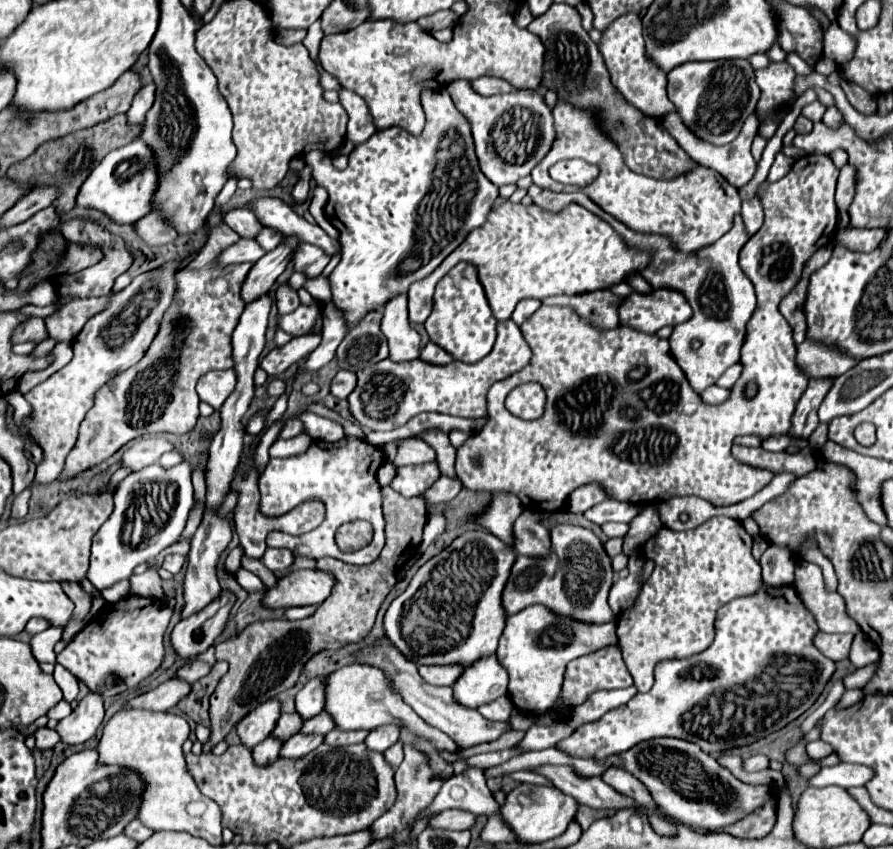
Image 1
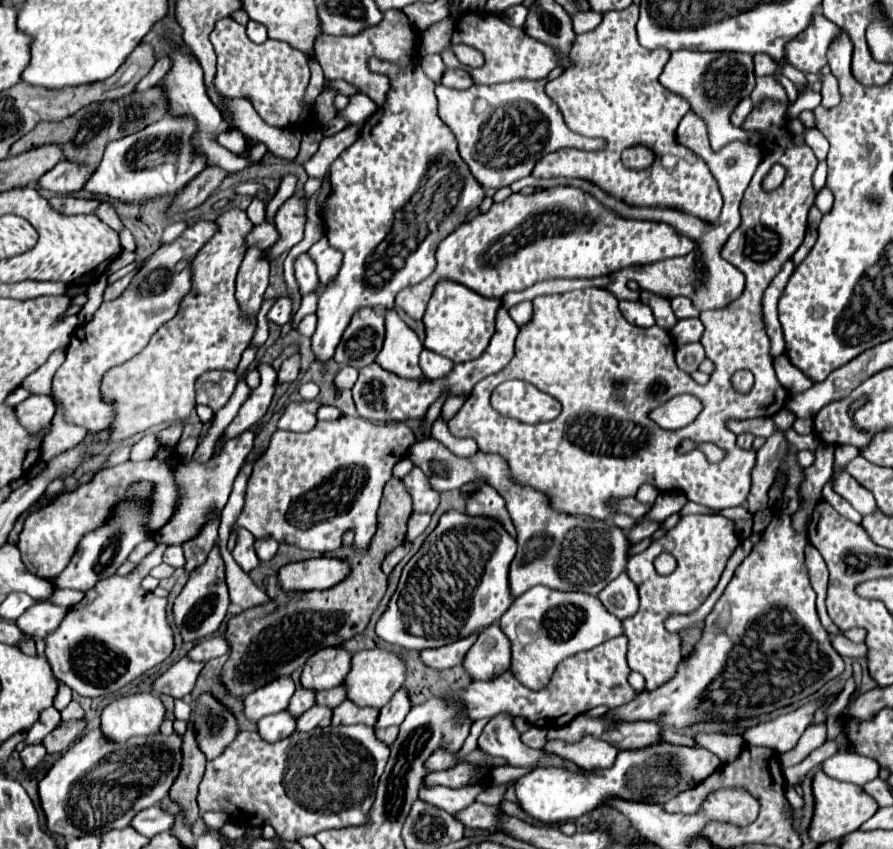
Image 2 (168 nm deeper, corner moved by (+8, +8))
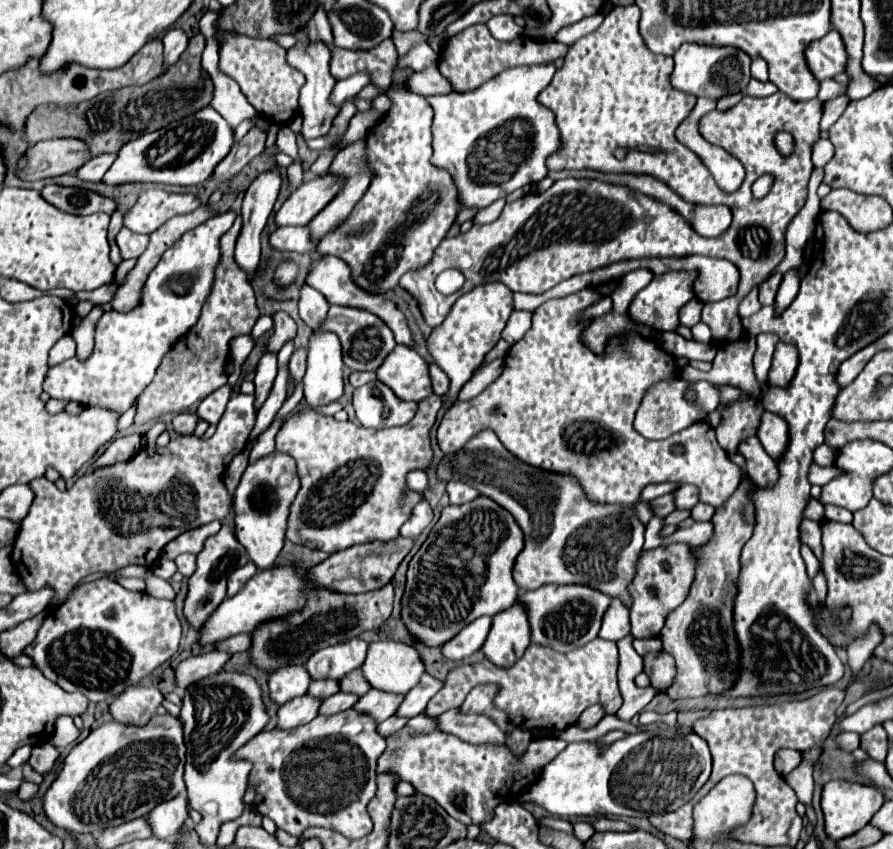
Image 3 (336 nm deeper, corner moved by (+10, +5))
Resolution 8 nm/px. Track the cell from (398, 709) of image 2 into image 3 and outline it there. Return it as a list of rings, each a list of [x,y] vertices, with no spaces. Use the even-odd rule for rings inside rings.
[[[426,673],[422,677],[422,681],[414,689],[408,691],[408,695],[404,697],[404,701],[402,701],[400,709],[396,711],[396,715],[410,719],[410,717],[416,717],[416,715],[424,713],[428,701],[434,697],[434,693],[438,693],[442,689],[442,685],[444,683],[440,679],[436,679],[436,677]]]

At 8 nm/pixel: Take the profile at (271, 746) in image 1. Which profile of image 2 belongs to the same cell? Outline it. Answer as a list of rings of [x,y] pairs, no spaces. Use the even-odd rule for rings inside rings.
[[[278,712],[272,716],[266,716],[258,722],[258,734],[266,742],[278,742],[282,738],[288,738],[294,732],[296,720],[288,712]]]

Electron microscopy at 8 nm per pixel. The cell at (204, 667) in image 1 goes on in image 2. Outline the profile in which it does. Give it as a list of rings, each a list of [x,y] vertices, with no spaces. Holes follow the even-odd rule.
[[[214,636],[214,638],[204,638],[202,642],[198,642],[188,652],[188,658],[194,658],[194,662],[208,662],[226,652],[228,652],[228,644],[226,644],[224,636]]]

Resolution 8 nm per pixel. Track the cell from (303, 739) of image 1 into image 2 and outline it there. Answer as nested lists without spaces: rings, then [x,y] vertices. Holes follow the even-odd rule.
[[[312,706],[302,716],[296,718],[296,732],[310,732],[312,728],[328,726],[332,718],[332,710],[326,706]]]

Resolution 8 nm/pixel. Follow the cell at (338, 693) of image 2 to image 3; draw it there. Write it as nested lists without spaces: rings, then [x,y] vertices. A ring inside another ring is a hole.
[[[354,669],[350,675],[340,679],[340,687],[342,687],[342,691],[356,693],[356,695],[364,695],[364,693],[368,693],[372,689],[368,685],[368,681],[364,681],[364,673],[360,673],[360,669]]]

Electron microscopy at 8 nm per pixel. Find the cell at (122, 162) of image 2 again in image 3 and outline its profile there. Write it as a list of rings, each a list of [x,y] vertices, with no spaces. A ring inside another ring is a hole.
[[[208,107],[154,133],[146,133],[134,141],[128,141],[118,151],[118,159],[104,175],[104,183],[118,185],[132,181],[150,181],[168,185],[200,185],[214,173],[224,155],[230,153],[232,145],[234,129],[216,109]]]

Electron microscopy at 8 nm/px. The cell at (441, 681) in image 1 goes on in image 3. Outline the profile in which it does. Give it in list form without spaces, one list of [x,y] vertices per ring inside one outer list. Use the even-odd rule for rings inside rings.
[[[480,617],[476,621],[472,621],[472,625],[468,625],[468,629],[464,629],[464,633],[458,633],[452,641],[448,641],[442,647],[444,657],[448,659],[466,659],[470,657],[474,651],[478,651],[490,631],[492,625],[492,617]]]

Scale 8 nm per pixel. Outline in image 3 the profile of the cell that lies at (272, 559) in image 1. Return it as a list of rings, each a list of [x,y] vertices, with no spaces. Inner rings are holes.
[[[272,451],[270,455],[264,455],[256,463],[250,463],[246,467],[240,485],[234,491],[234,523],[236,523],[236,539],[246,547],[250,561],[258,569],[268,569],[274,565],[284,545],[290,505],[298,489],[300,479],[292,455]]]

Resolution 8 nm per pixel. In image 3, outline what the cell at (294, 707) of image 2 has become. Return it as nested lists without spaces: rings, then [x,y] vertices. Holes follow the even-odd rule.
[[[320,679],[320,681],[312,681],[312,683],[310,683],[308,693],[310,693],[310,695],[316,695],[316,697],[326,699],[326,697],[330,697],[330,695],[338,693],[338,689],[340,689],[340,683],[338,683],[338,681]]]

